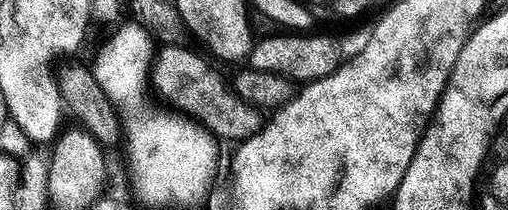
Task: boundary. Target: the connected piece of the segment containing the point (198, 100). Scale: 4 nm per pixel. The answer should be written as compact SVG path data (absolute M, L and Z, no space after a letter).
M181 44L162 45L150 66L149 84L170 104L167 106L193 119L223 142L241 143L261 129L264 121L258 118L261 117L259 110L236 96L227 78L225 81L216 70L210 69L211 62L205 56L202 58L200 54L184 48Z

